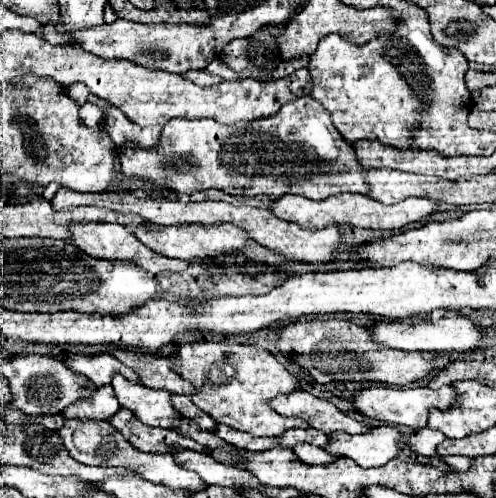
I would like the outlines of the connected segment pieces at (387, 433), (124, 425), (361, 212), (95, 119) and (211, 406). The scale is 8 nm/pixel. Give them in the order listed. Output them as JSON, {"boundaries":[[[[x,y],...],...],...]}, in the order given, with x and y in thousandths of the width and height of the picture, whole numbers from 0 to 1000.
{"boundaries":[[[[786,855],[746,859],[734,871],[673,867],[661,876],[657,908],[669,916],[710,920],[722,936],[746,940],[782,932],[802,912],[806,884],[810,871]]],[[[242,819],[218,847],[282,908],[339,908],[343,896],[415,908],[411,896],[403,896],[399,888],[391,888],[383,880],[363,876],[351,863],[302,859],[302,855],[286,851],[282,843],[270,843],[270,835],[262,835],[262,827],[254,827],[254,819]]],[[[573,390],[565,398],[556,398],[544,414],[544,422],[565,434],[569,442],[585,442],[605,450],[617,462],[641,462],[653,458],[657,450],[706,450],[718,458],[758,458],[758,462],[806,462],[839,442],[851,442],[859,434],[867,434],[871,426],[879,426],[887,406],[875,402],[859,402],[859,398],[819,398],[794,414],[774,414],[762,410],[758,402],[746,402],[742,394],[730,390],[681,390],[669,394],[665,402],[649,402],[649,406],[633,406],[621,402],[613,394],[593,394],[593,390]]],[[[173,205],[165,217],[161,217],[161,237],[165,237],[165,245],[173,249],[173,253],[202,253],[202,245],[206,245],[206,221],[194,213],[194,209],[181,209],[181,205]]],[[[460,687],[367,691],[347,711],[347,743],[399,783],[383,803],[435,847],[460,851],[512,876],[560,876],[585,859],[617,859],[613,843],[560,835],[544,819],[544,799],[601,779],[601,763],[536,703]]]]}

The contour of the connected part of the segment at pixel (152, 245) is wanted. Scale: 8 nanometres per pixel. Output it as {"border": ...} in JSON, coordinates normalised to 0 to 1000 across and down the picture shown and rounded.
{"border":[[[379,450],[379,454],[306,454],[306,458],[278,458],[274,478],[298,494],[302,502],[339,514],[339,518],[363,518],[363,522],[391,522],[399,514],[444,514],[444,510],[468,510],[488,506],[500,474],[488,466],[488,458],[472,450],[444,450],[444,454],[403,454],[403,450]]]}

